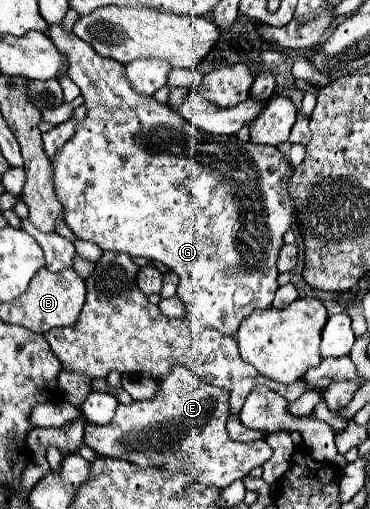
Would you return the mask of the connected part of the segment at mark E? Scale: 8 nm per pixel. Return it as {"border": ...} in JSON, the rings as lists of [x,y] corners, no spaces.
{"border":[[[173,364],[171,372],[161,378],[159,390],[149,400],[119,404],[111,424],[97,426],[85,422],[85,444],[99,456],[133,462],[141,468],[157,466],[175,472],[187,472],[203,486],[229,486],[247,476],[253,468],[263,466],[273,450],[265,440],[233,442],[225,430],[229,418],[229,392],[201,382],[183,364]]]}

